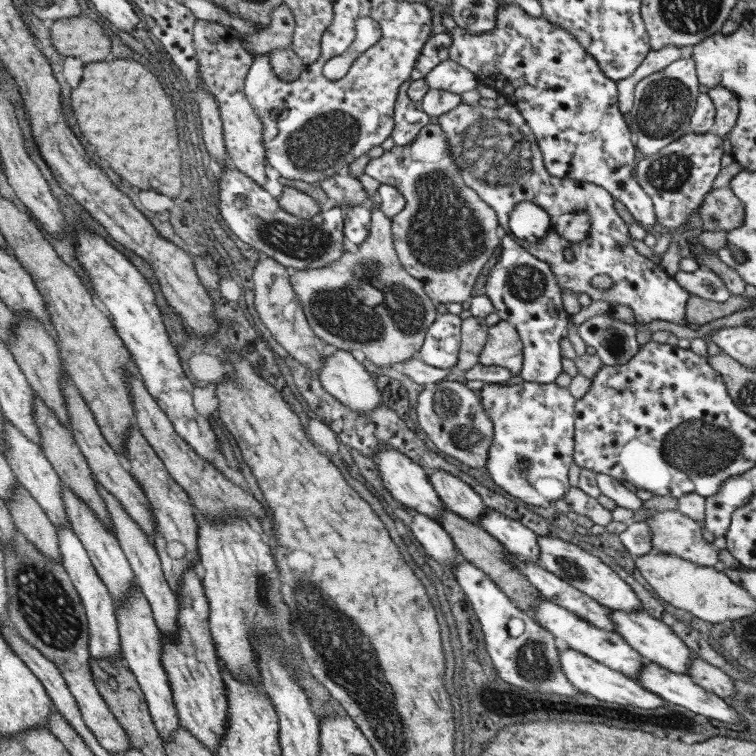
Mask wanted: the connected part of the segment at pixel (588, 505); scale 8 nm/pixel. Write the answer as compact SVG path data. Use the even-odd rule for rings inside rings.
M570 487L561 499L552 502L551 507L556 508L558 513L584 515L600 526L608 526L613 521L611 511L602 507L597 498L588 496L580 487Z

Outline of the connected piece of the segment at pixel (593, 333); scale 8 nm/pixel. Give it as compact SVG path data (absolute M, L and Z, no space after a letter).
M610 314L595 315L578 327L582 340L596 349L596 355L606 366L626 364L639 351L636 332L633 322L622 322Z

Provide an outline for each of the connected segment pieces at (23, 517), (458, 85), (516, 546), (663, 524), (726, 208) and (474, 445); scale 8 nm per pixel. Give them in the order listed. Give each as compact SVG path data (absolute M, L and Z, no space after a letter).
M19 483L7 506L22 536L45 557L56 564L63 564L57 528L48 520L36 499Z
M452 60L440 62L424 80L429 90L448 90L460 95L480 85L478 79L468 69L460 67Z
M490 508L486 514L482 514L480 526L510 553L517 554L518 558L526 562L530 561L539 565L539 536L530 528Z
M676 511L654 512L644 520L652 532L653 552L685 558L699 566L714 567L718 549L704 540L702 522Z
M730 187L711 189L698 210L704 231L738 228L745 217L742 201Z
M443 379L425 385L417 404L419 426L442 452L472 468L482 468L487 464L494 423L483 407L478 392L463 383Z

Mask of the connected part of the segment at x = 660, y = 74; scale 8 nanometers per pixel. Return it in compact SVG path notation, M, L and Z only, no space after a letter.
M689 53L636 84L634 107L624 118L630 125L635 146L642 152L642 157L662 150L671 142L691 132L691 116L697 106L699 86L696 63Z

